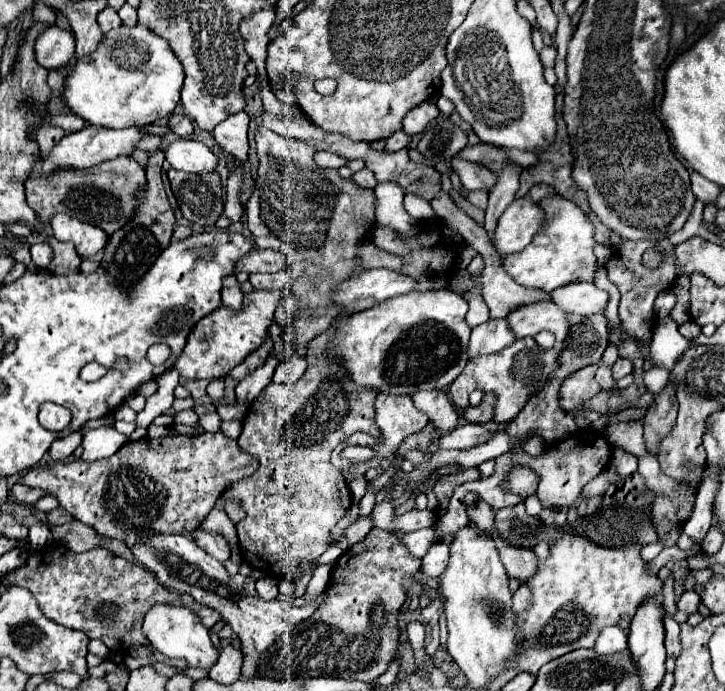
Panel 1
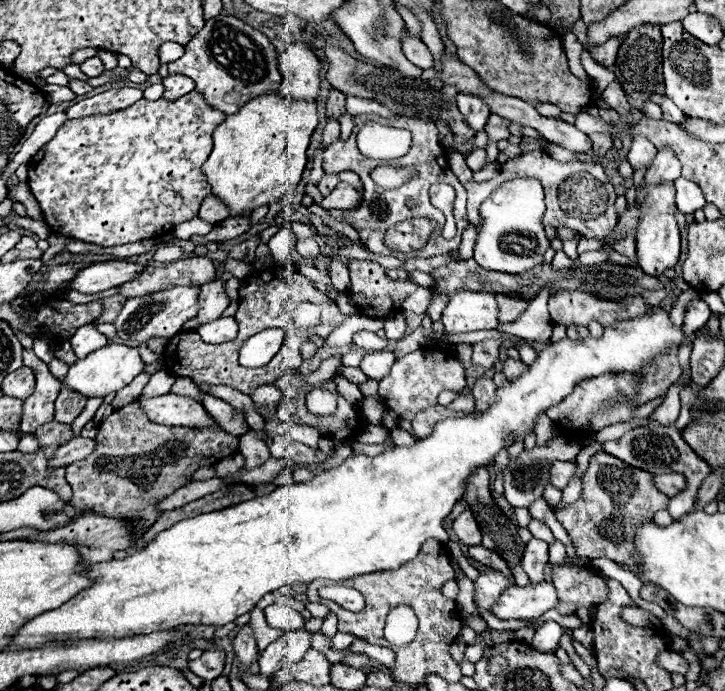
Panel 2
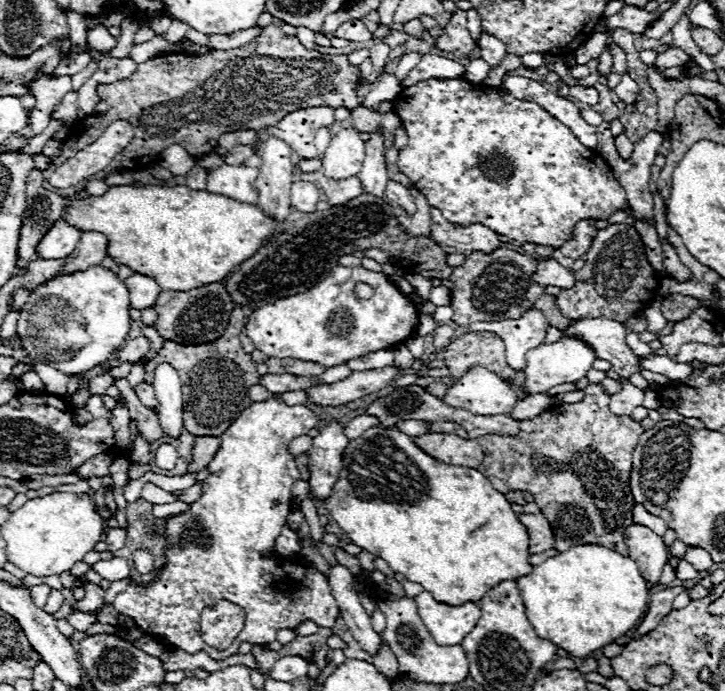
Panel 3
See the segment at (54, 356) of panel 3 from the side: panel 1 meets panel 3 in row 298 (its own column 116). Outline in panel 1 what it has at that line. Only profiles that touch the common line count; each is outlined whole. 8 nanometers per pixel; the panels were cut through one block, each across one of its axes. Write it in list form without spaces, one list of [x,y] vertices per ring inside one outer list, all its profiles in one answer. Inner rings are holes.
[[[136,24],[134,28],[118,26],[104,34],[100,40],[96,52],[92,52],[84,62],[78,64],[70,72],[70,76],[64,82],[62,98],[68,106],[68,110],[82,118],[86,124],[92,126],[104,126],[104,128],[130,128],[130,126],[146,126],[160,118],[166,118],[174,112],[176,104],[180,102],[180,90],[184,82],[184,70],[174,52],[170,50],[168,42],[160,36],[156,36],[152,30],[148,30],[142,24]]]

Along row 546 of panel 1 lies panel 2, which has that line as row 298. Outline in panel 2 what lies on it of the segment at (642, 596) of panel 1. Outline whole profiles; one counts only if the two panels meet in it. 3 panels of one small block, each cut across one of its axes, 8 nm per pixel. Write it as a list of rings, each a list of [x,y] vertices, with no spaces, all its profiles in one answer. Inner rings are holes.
[[[560,290],[556,292],[550,300],[548,300],[548,308],[550,308],[550,316],[556,324],[562,324],[564,328],[568,326],[588,326],[592,320],[600,322],[602,326],[614,326],[620,320],[632,320],[632,318],[642,318],[648,312],[646,302],[640,296],[632,296],[632,304],[624,304],[622,300],[604,300],[598,298],[590,292],[582,292],[582,290]]]

